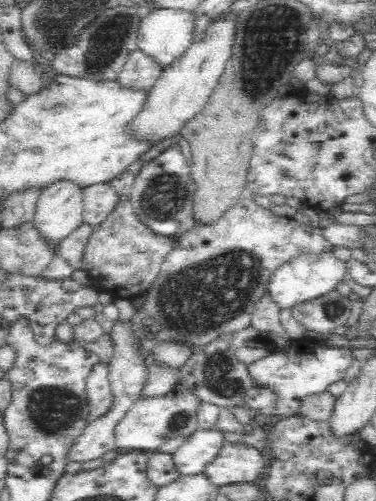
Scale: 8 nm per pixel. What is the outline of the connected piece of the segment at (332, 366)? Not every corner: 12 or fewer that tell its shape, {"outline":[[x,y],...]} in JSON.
{"outline":[[306,336],[246,365],[268,426],[343,379],[348,348]]}

